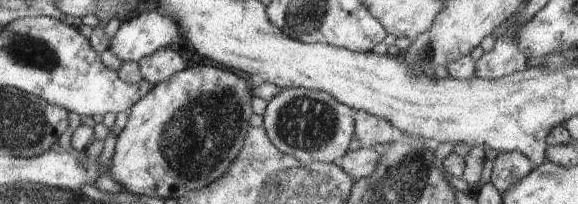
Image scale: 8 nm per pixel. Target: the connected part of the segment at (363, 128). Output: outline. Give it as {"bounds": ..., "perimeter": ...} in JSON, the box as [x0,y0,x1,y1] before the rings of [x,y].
{"bounds":[356,110,400,148],"perimeter":[[[360,110],[357,115],[356,139],[364,148],[371,148],[378,143],[392,144],[400,135],[396,128],[385,119],[373,116]]]}

